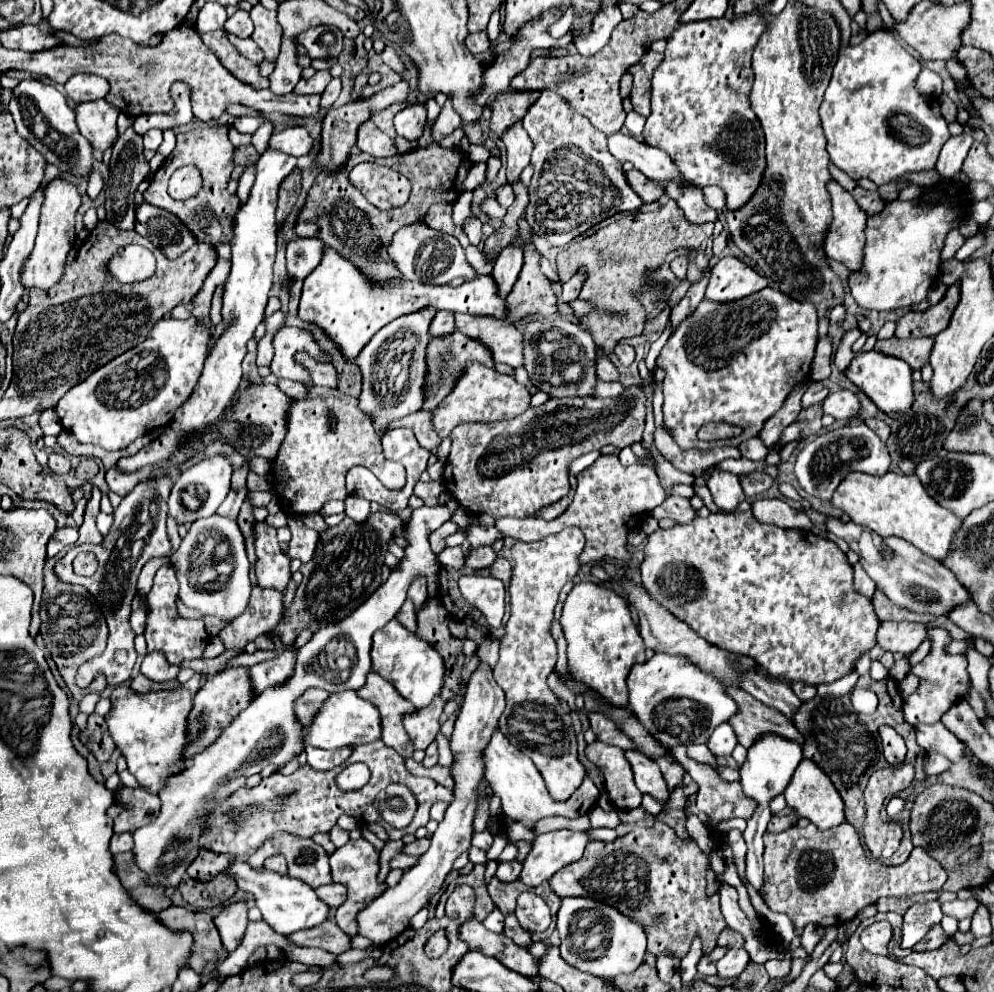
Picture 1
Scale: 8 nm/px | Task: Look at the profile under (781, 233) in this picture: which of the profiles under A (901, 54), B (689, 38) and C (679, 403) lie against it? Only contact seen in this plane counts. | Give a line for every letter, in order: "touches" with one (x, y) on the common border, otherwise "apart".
A: touches (821, 105)
B: touches (755, 115)
C: touches (801, 301)

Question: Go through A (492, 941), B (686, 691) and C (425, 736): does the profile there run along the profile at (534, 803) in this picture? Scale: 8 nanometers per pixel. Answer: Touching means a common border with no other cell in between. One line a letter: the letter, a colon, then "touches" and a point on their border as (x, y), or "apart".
A: apart
B: apart
C: apart

